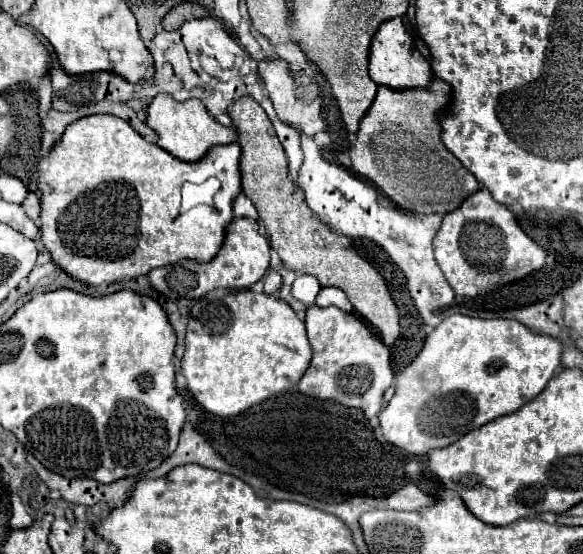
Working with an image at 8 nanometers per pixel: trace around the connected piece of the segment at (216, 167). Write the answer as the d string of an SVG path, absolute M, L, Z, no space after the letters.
M110 114L84 116L66 128L62 138L36 166L42 246L50 252L56 266L90 286L132 280L180 260L208 262L222 246L230 222L230 206L240 194L240 152L238 142L218 144L198 162L184 162L164 148L146 142L122 118Z

